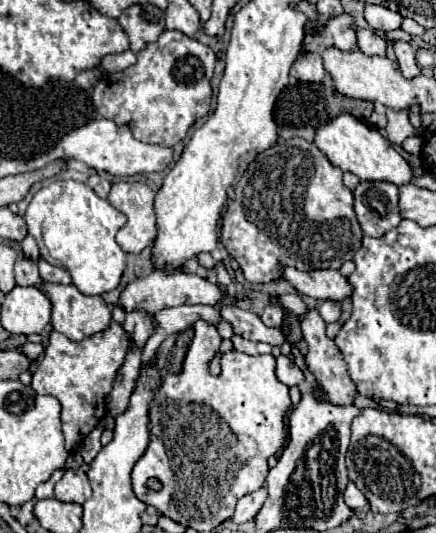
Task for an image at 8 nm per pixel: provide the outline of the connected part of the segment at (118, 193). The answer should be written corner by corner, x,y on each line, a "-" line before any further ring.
119,181
111,187
107,201
127,217
127,223
117,233
117,243
127,253
141,253
155,239
155,209
153,189
147,183

